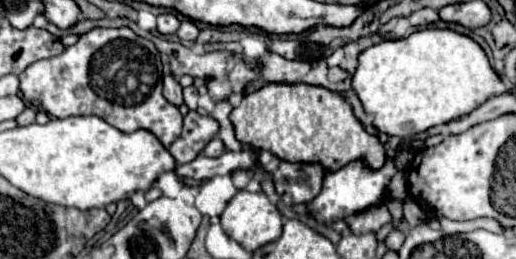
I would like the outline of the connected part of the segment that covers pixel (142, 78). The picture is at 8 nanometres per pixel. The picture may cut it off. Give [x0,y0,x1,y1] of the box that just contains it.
[20,26,182,148]

